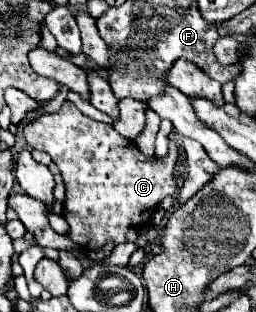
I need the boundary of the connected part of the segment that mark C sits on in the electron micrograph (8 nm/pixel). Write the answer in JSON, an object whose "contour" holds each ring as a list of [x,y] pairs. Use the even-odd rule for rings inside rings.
{"contour":[[[65,101],[65,105],[57,113],[45,113],[27,123],[23,137],[29,147],[49,153],[53,163],[59,167],[65,181],[65,201],[61,215],[69,223],[67,237],[85,251],[99,251],[109,241],[115,245],[127,243],[127,231],[141,229],[145,223],[149,223],[159,203],[169,195],[175,197],[179,191],[175,179],[179,149],[175,143],[169,145],[169,153],[165,157],[145,157],[133,141],[123,139],[123,135],[119,135],[111,125],[85,117],[71,101]]]}

